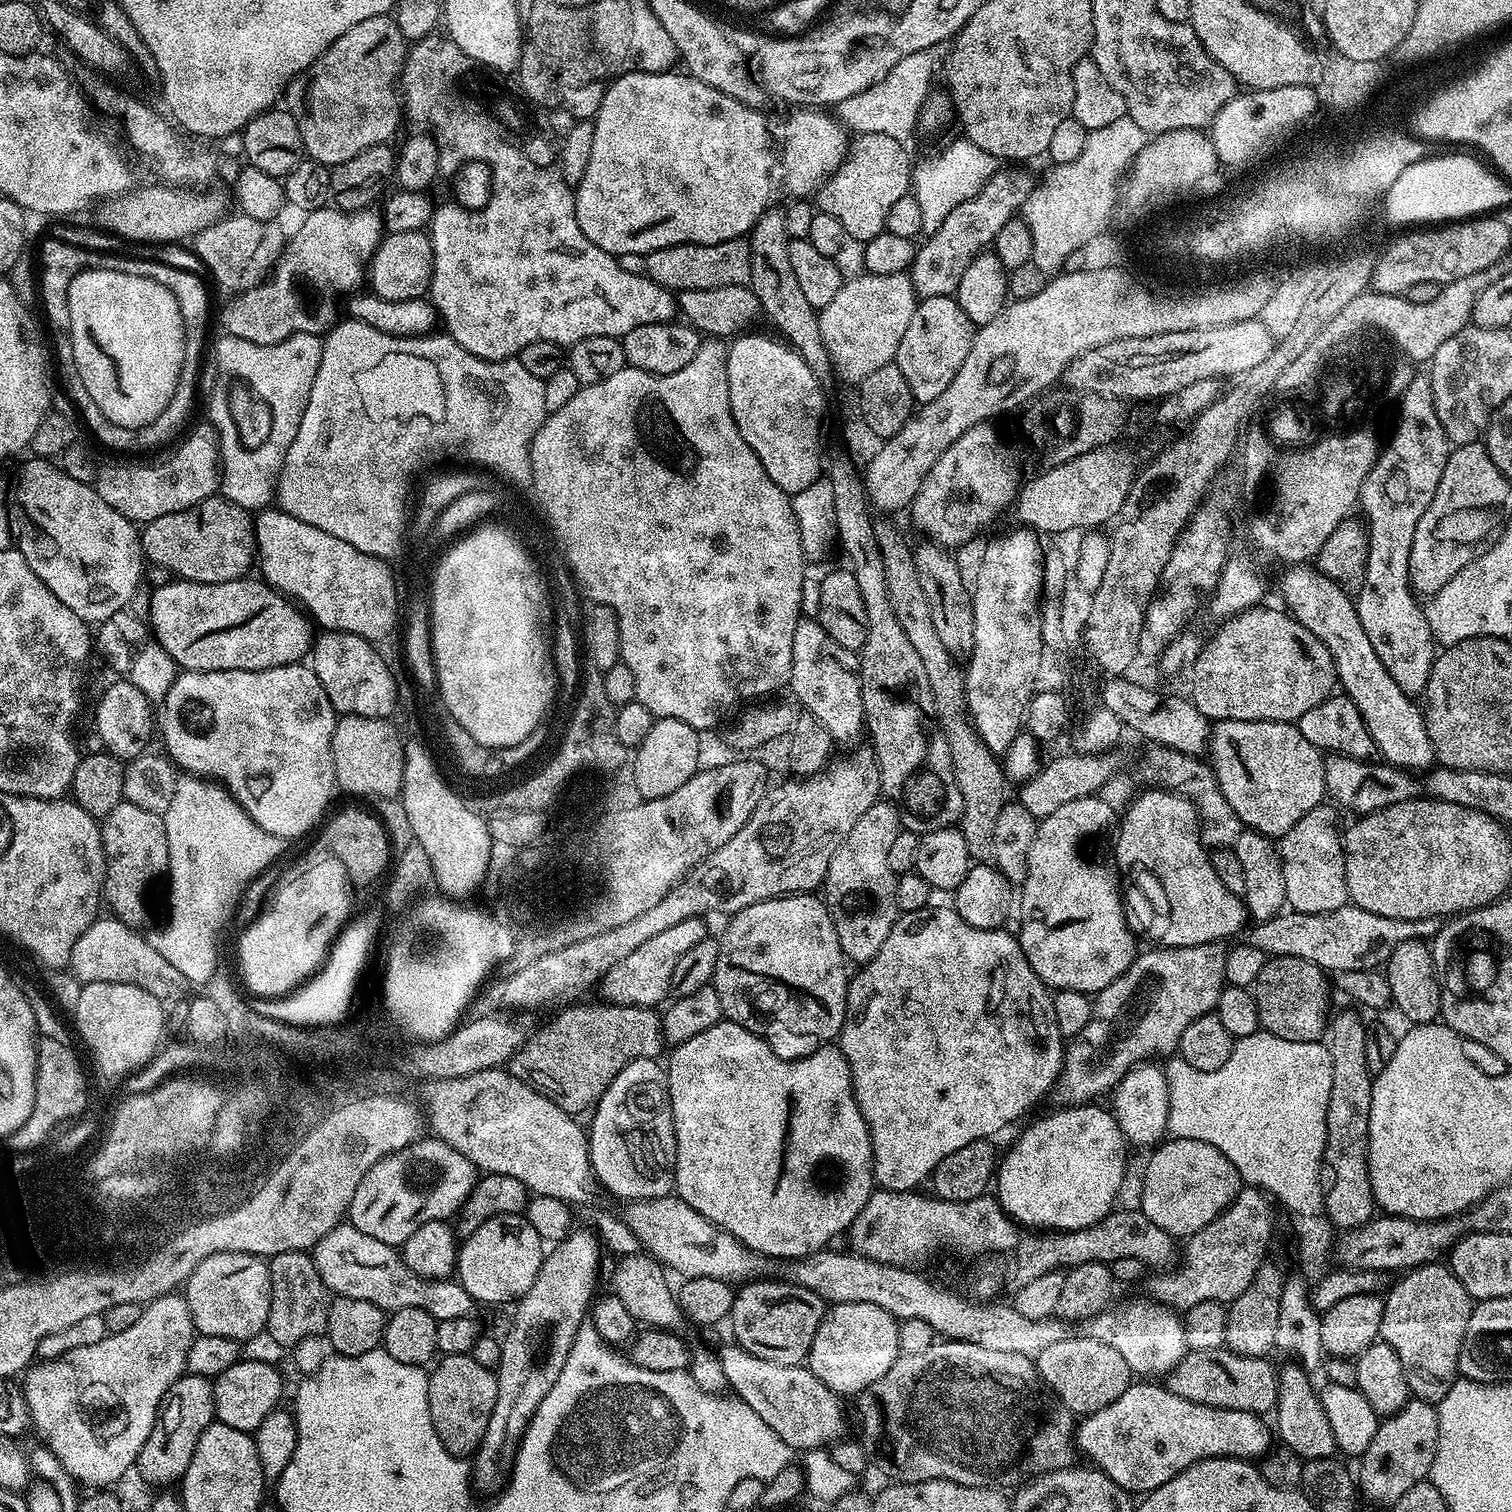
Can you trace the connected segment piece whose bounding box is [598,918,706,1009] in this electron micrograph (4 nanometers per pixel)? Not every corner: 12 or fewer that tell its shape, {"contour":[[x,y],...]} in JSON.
{"contour":[[700,918],[642,942],[600,977],[610,1005],[655,1009],[674,962],[705,936]]}

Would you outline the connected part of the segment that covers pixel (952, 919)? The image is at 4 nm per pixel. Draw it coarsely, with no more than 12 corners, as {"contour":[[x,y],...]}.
{"contour":[[905,912],[838,1030],[881,1189],[1055,1081],[1003,927]]}

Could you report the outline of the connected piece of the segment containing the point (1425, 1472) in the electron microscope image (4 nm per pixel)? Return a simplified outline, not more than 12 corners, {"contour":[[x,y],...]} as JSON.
{"contour":[[1409,1399],[1377,1423],[1358,1492],[1391,1509],[1428,1480],[1436,1408]]}

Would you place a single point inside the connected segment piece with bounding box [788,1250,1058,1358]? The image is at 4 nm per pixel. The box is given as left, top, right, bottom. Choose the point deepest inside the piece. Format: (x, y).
(838, 1278)

